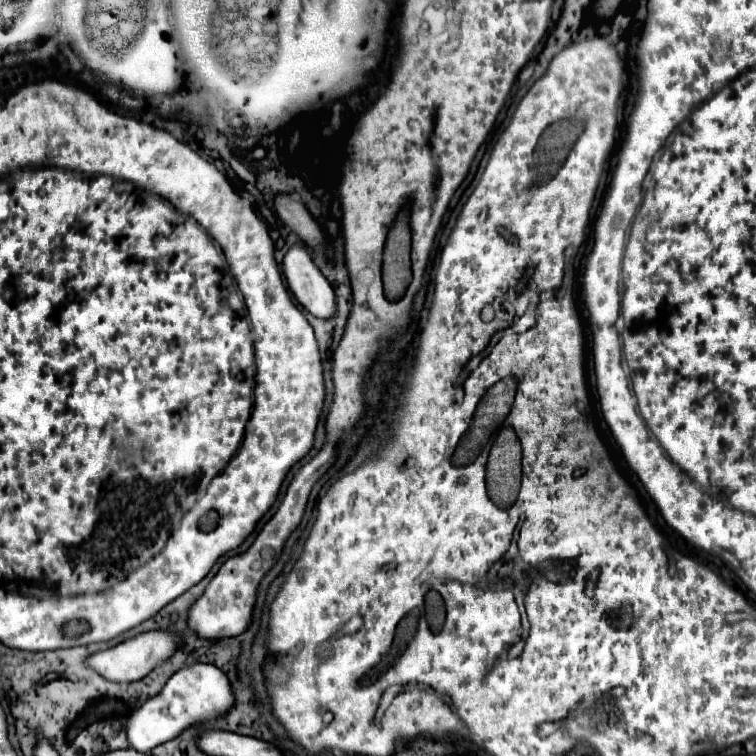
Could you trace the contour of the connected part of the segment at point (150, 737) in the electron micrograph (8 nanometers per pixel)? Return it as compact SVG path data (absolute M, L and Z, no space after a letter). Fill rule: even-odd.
M193 664L173 674L157 698L149 698L149 702L133 708L127 714L127 738L131 748L139 752L151 752L155 746L177 738L183 730L195 724L227 716L233 706L235 694L229 678L213 664Z

